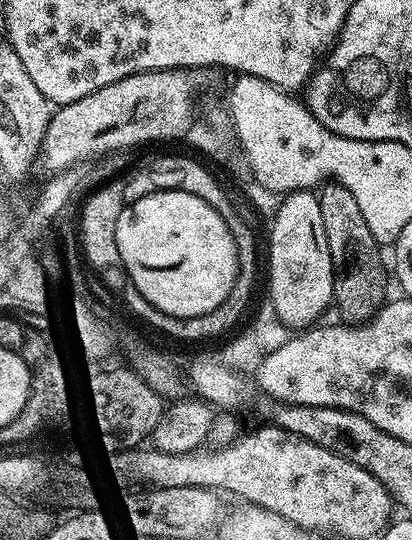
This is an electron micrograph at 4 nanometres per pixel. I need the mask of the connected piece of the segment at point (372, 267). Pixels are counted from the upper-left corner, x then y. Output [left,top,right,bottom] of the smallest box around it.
[319,183,390,325]

